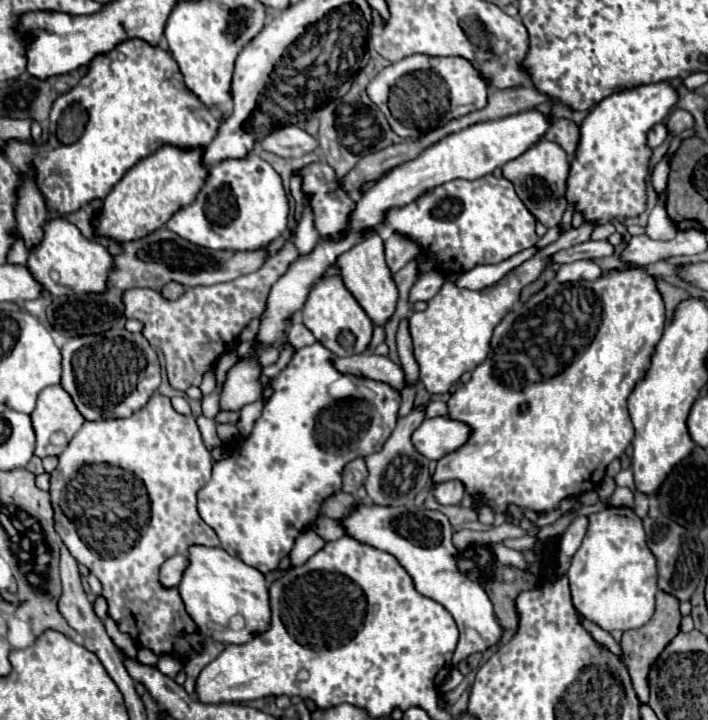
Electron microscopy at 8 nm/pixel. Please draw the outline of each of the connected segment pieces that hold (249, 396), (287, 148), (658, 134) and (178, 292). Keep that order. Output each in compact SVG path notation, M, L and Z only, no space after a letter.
M240 360L230 372L222 388L220 406L238 412L244 404L250 404L262 396L258 382L260 364L256 360Z
M284 126L268 134L260 142L260 146L282 158L298 158L308 152L314 152L318 148L318 142L314 136L310 136L306 130L298 126Z
M656 124L656 126L650 130L650 134L648 134L648 146L650 146L650 148L660 146L660 144L666 140L666 136L668 136L668 128L666 128L664 124Z
M168 282L168 284L162 288L162 294L164 294L168 300L176 300L176 298L180 298L184 292L186 292L186 286L180 286L178 282Z

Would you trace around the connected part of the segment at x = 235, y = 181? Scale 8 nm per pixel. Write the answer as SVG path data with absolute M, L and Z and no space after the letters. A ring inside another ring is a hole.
M250 152L248 158L242 160L224 160L220 164L214 164L208 168L206 182L202 190L198 192L196 200L182 210L178 210L168 220L168 230L180 234L180 238L204 246L210 250L236 250L236 252L254 252L268 248L270 242L274 242L288 226L288 200L286 192L282 188L280 176L274 172L274 168L262 160L256 152Z

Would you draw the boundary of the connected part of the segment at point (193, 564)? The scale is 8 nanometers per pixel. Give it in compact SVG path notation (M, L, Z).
M190 546L188 558L182 554L168 558L160 568L160 582L164 586L176 586L176 582L180 582L182 578L178 590L184 600L186 612L198 624L204 636L210 636L212 640L222 644L244 644L252 640L252 634L268 630L270 598L264 574L260 570L244 564L240 558L230 556L222 548Z

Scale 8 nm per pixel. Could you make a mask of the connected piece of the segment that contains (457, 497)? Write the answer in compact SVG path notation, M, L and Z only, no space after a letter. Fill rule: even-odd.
M450 480L450 482L442 482L438 486L432 486L432 494L440 504L460 504L466 490L460 480Z

